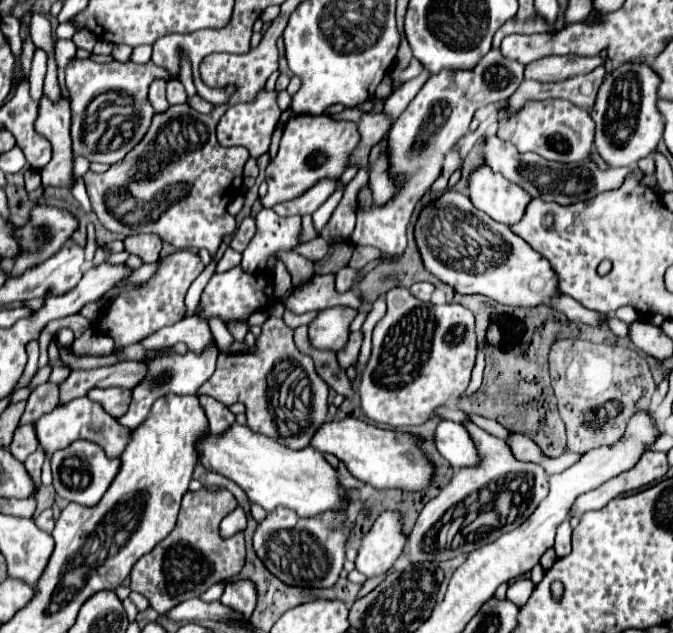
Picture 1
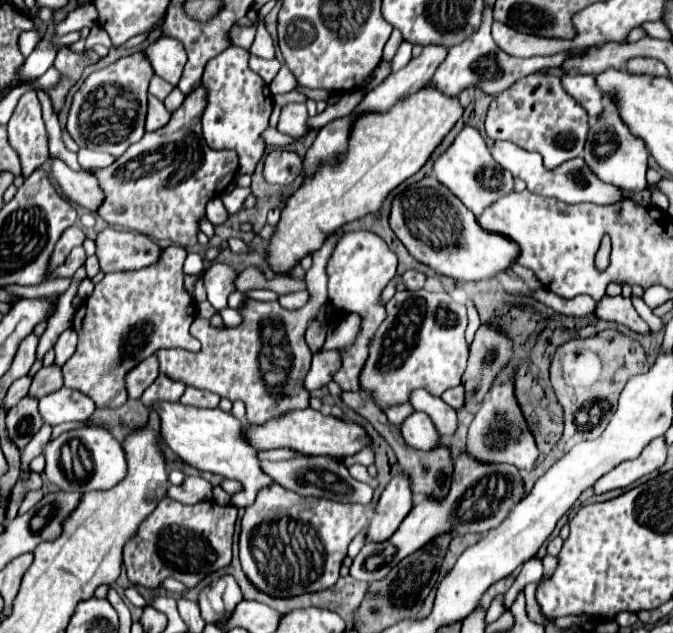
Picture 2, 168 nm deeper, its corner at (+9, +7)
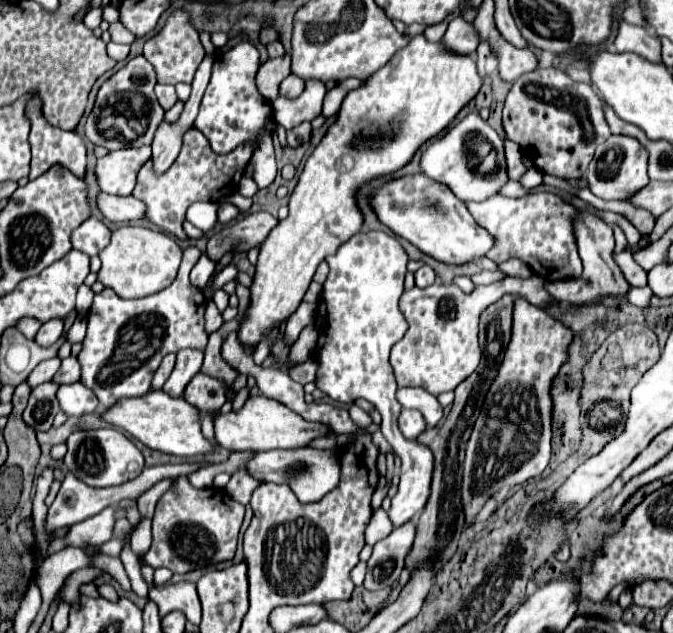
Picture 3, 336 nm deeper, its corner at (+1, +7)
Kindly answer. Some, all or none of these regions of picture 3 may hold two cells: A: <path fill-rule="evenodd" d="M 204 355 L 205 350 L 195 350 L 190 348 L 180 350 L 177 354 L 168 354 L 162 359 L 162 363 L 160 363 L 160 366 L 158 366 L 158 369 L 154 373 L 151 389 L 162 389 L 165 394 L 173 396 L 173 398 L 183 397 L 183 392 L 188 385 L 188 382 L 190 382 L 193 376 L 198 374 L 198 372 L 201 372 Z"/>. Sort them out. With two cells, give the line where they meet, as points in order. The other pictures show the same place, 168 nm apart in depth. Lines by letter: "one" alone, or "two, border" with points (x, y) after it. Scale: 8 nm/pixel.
A: two, border (177, 354), (173, 369), (161, 388)

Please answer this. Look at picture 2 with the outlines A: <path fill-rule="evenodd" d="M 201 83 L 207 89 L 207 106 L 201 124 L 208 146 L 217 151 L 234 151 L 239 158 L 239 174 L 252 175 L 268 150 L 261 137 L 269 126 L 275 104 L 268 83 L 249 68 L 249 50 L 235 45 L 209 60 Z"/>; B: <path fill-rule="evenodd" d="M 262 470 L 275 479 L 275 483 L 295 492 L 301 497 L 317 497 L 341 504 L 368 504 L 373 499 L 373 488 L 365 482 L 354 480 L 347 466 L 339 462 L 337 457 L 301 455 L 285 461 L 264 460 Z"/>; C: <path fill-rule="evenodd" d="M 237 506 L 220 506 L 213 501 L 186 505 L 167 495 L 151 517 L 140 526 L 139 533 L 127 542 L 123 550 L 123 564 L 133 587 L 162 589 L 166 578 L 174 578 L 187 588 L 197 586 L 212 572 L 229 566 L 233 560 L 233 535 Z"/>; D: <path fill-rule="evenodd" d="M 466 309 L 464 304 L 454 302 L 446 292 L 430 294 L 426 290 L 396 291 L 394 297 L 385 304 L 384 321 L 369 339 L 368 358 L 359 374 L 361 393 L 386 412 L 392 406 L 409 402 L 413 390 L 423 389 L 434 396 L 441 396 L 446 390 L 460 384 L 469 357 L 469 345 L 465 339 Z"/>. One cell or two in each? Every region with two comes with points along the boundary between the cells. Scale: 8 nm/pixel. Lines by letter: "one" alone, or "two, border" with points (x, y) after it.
A: one
B: one
C: one
D: one

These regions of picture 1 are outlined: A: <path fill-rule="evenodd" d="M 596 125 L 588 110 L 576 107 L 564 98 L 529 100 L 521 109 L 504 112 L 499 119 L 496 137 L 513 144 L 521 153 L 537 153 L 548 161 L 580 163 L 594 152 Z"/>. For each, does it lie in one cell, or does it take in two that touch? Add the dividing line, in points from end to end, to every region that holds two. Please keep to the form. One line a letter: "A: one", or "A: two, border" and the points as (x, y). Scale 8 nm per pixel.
A: one

